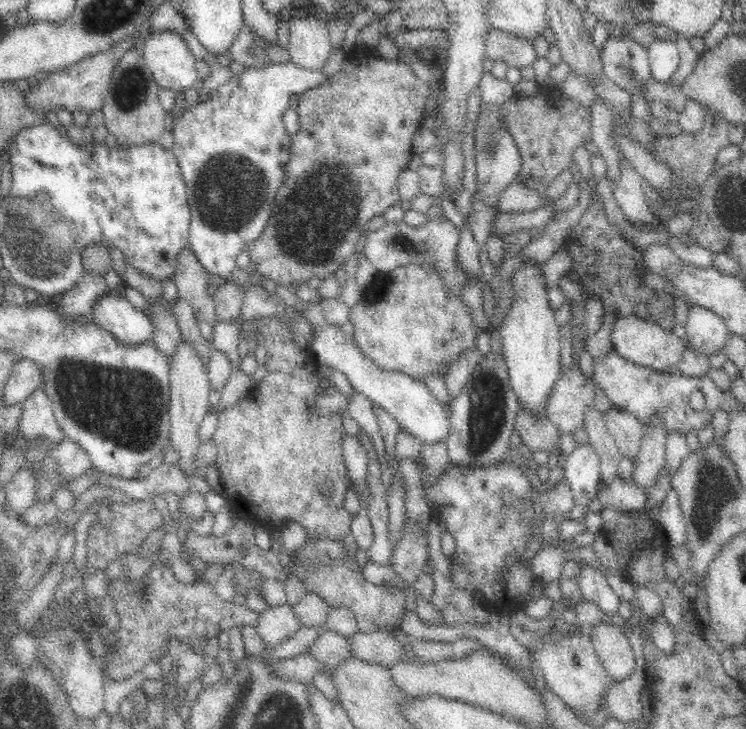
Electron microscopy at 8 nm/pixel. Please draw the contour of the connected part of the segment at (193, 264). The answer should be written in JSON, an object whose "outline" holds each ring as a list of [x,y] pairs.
{"outline":[[[189,247],[182,248],[176,254],[173,280],[178,295],[192,306],[198,322],[201,322],[198,326],[201,335],[211,344],[212,327],[218,318],[213,297],[210,297],[207,290],[208,273]]]}

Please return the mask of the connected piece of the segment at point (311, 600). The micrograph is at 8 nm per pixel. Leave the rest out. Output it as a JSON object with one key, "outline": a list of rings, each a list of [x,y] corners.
{"outline":[[[314,592],[302,597],[300,602],[291,606],[299,628],[312,628],[321,630],[325,626],[325,620],[330,607],[321,596]]]}

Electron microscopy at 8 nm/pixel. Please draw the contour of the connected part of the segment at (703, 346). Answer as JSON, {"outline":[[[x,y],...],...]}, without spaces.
{"outline":[[[690,306],[683,326],[685,348],[706,357],[721,350],[729,332],[719,316],[699,307]]]}

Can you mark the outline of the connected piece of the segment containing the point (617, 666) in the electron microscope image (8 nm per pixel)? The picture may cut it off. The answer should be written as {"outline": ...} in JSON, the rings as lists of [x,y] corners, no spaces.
{"outline":[[[601,625],[589,629],[598,660],[612,681],[628,678],[635,667],[635,656],[629,638],[618,625]]]}

